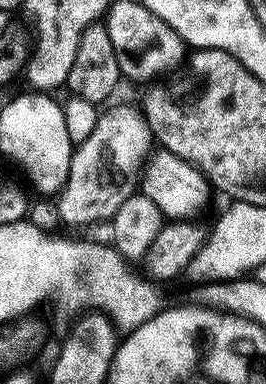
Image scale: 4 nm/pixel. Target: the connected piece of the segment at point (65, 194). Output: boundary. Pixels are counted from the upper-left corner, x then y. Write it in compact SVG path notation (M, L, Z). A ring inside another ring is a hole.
M117 106L98 117L95 132L87 140L76 143L70 160L70 175L56 195L57 217L69 226L93 226L112 219L119 204L127 200L139 186L139 173L155 139L145 123L144 115L129 106Z

